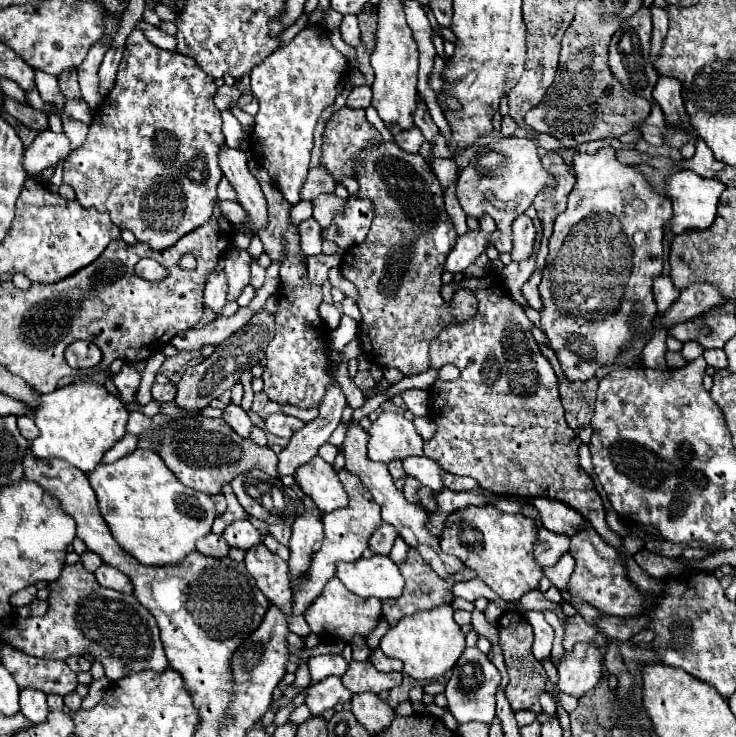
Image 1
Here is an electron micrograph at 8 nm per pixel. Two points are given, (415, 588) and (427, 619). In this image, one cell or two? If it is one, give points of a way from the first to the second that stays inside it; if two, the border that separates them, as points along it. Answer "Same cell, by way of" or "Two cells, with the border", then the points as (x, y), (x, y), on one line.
Two cells, with the border (389, 629), (393, 628), (398, 623), (398, 620), (404, 616), (412, 615), (420, 610), (452, 604)

